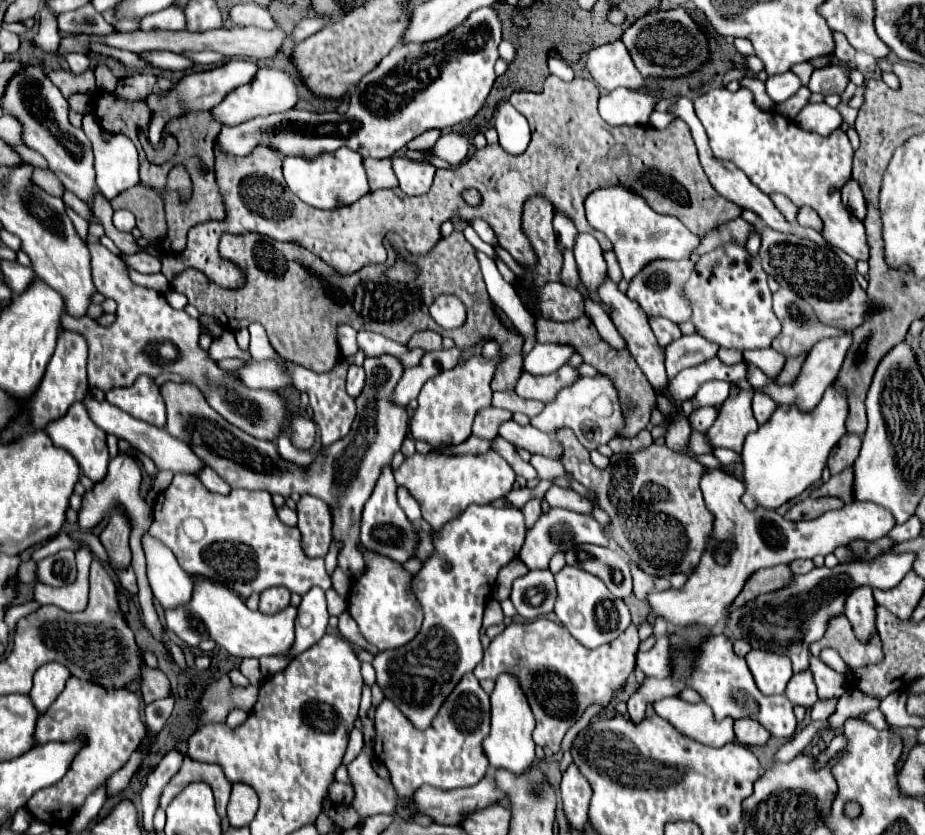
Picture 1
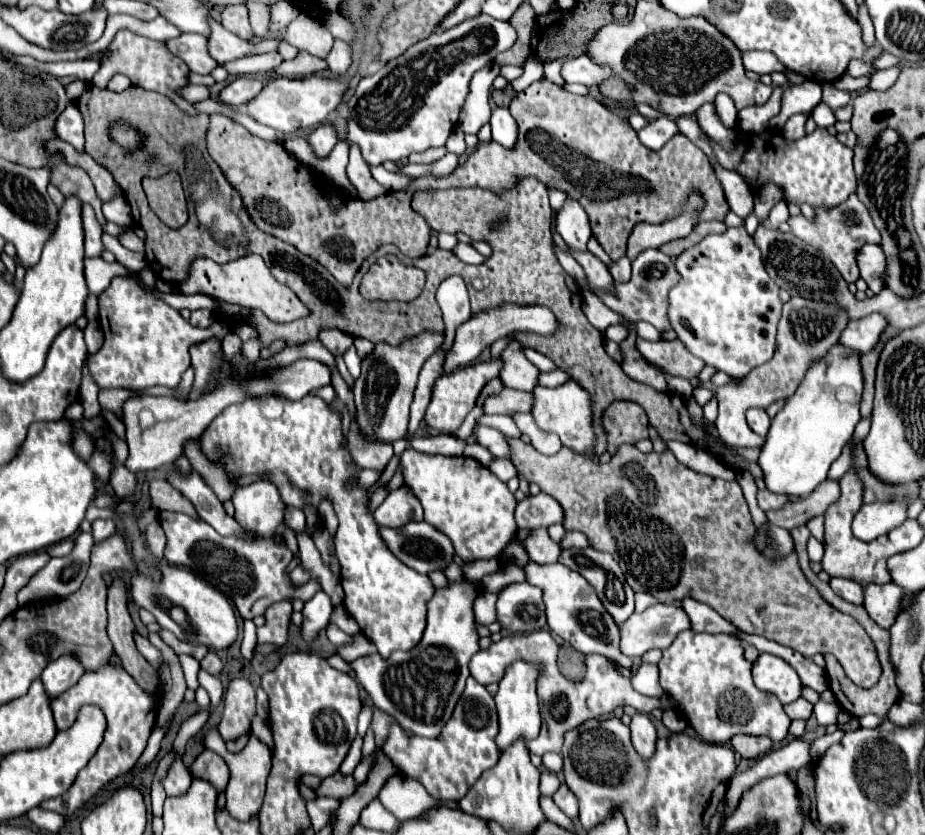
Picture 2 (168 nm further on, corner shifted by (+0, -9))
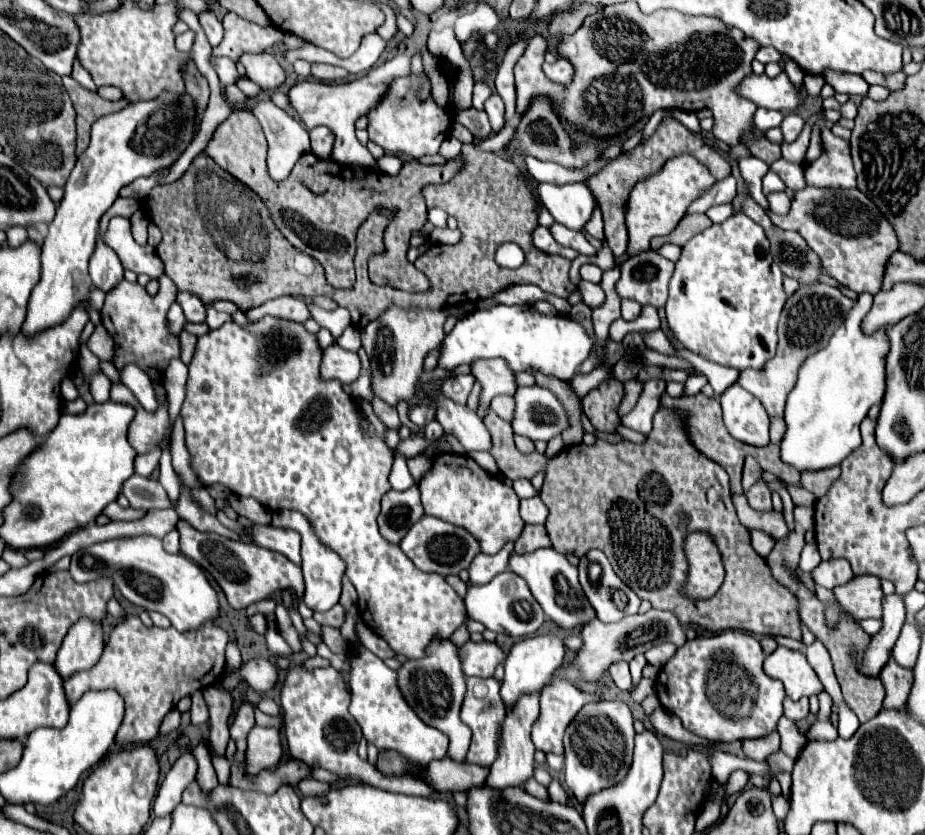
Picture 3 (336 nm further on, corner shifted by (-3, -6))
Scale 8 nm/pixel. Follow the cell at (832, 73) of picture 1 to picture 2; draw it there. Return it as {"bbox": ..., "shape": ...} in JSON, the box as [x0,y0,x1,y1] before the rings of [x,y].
{"bbox":[772,81,822,129],"shape":[[[804,81],[800,85],[786,85],[782,93],[782,109],[780,113],[772,119],[774,129],[782,129],[788,117],[796,113],[810,113],[818,103],[822,101],[822,87],[820,83]]]}

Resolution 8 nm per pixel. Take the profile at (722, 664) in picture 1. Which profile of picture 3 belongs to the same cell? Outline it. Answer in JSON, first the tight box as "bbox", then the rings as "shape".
{"bbox":[657,630,785,742],"shape":[[[725,630],[721,634],[705,634],[705,636],[689,638],[681,648],[677,648],[675,656],[659,672],[659,676],[657,676],[657,696],[659,696],[661,704],[663,704],[663,708],[667,708],[669,712],[673,712],[683,722],[685,730],[689,730],[689,732],[693,732],[693,734],[697,734],[701,738],[707,738],[707,740],[713,740],[713,742],[735,742],[735,740],[745,740],[745,738],[761,738],[761,736],[771,734],[773,730],[777,730],[777,722],[783,716],[783,698],[785,698],[783,684],[779,680],[769,678],[763,672],[763,660],[765,660],[765,656],[761,652],[759,640],[753,638],[751,634],[745,634],[743,630]]]}

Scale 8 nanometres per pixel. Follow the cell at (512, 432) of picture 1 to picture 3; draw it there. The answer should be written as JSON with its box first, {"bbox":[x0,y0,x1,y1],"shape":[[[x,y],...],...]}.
{"bbox":[433,392,491,452],"shape":[[[437,392],[433,394],[433,400],[437,400],[435,418],[441,422],[443,430],[447,434],[453,434],[467,452],[491,450],[491,432],[487,432],[487,426],[473,410],[455,404],[453,400],[445,400]]]}

